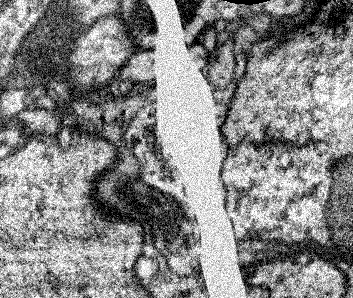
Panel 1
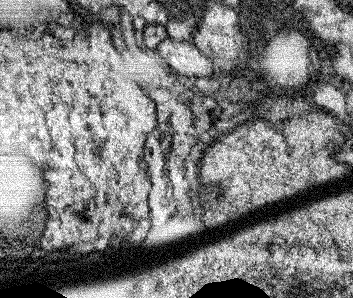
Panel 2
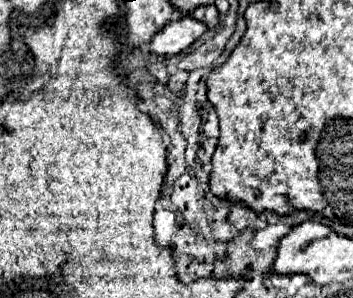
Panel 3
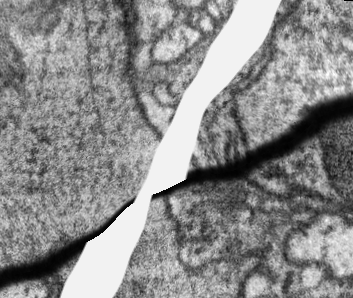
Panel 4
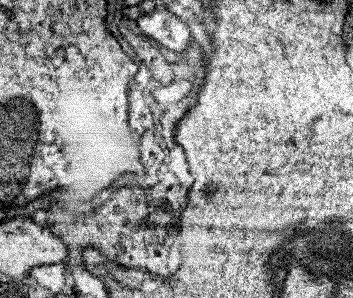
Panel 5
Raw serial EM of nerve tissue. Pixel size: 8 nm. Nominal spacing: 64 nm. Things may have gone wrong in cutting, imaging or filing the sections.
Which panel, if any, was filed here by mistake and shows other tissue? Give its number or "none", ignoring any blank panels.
none

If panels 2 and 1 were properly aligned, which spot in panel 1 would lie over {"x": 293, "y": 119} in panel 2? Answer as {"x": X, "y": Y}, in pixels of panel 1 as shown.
{"x": 47, "y": 119}

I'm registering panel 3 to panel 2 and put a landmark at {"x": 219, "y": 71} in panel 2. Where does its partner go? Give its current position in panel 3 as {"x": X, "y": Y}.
{"x": 139, "y": 52}

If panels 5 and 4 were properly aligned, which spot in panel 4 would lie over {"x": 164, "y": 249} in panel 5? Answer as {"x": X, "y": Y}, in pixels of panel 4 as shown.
{"x": 193, "y": 238}

